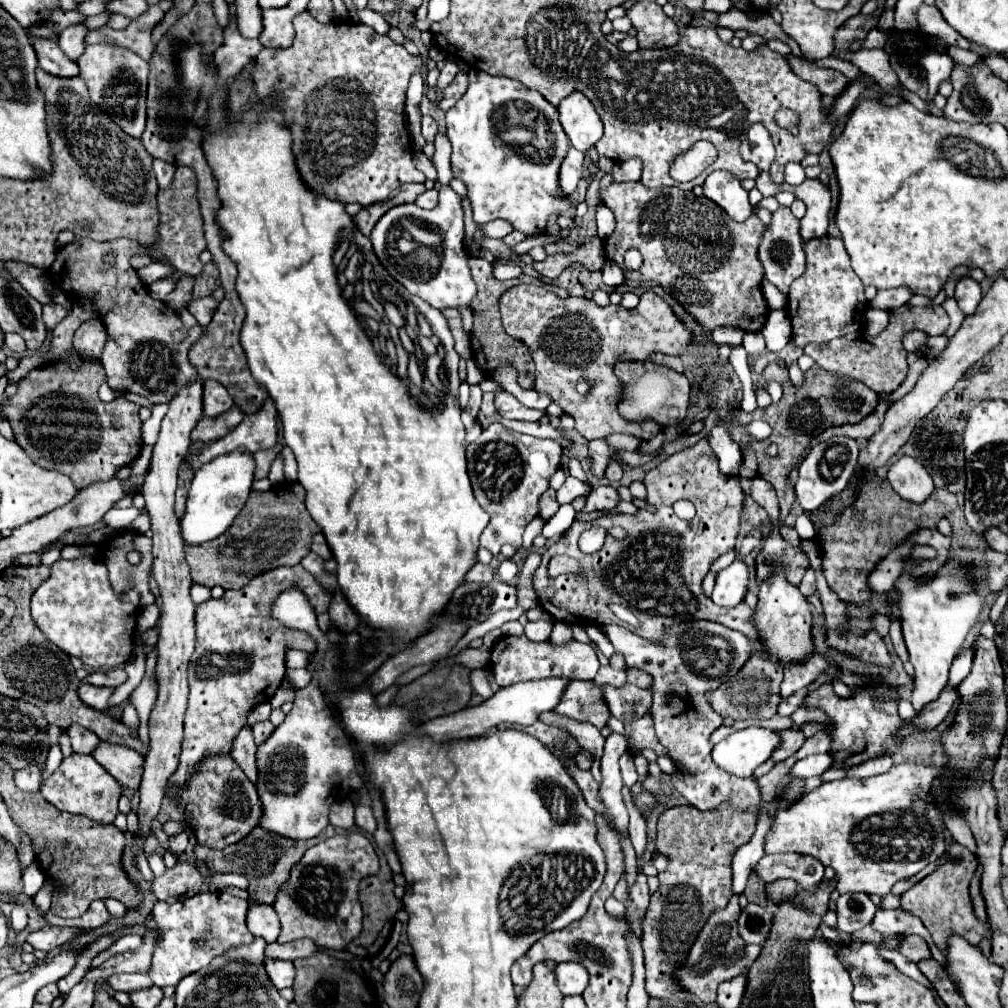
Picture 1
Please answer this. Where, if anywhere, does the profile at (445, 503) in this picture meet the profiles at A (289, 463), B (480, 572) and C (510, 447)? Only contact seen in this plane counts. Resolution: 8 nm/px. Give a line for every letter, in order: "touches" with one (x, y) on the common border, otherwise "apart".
A: touches (295, 459)
B: touches (468, 571)
C: touches (474, 496)

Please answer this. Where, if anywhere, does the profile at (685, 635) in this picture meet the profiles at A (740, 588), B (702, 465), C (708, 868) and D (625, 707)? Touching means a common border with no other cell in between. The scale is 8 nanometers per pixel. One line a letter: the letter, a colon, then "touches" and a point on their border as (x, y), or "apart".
A: apart
B: touches (684, 621)
C: touches (721, 807)
D: touches (651, 700)

